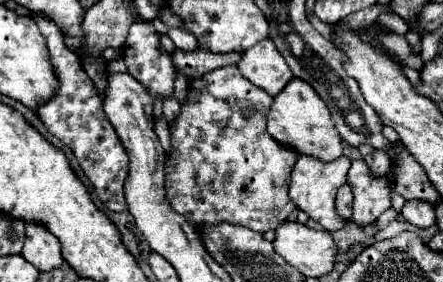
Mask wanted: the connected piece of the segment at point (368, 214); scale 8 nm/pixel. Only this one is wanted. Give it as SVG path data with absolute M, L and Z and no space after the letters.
M359 158L351 162L349 182L355 194L351 222L359 228L373 224L391 206L391 190L387 186L387 178L373 178L367 170L367 164Z

